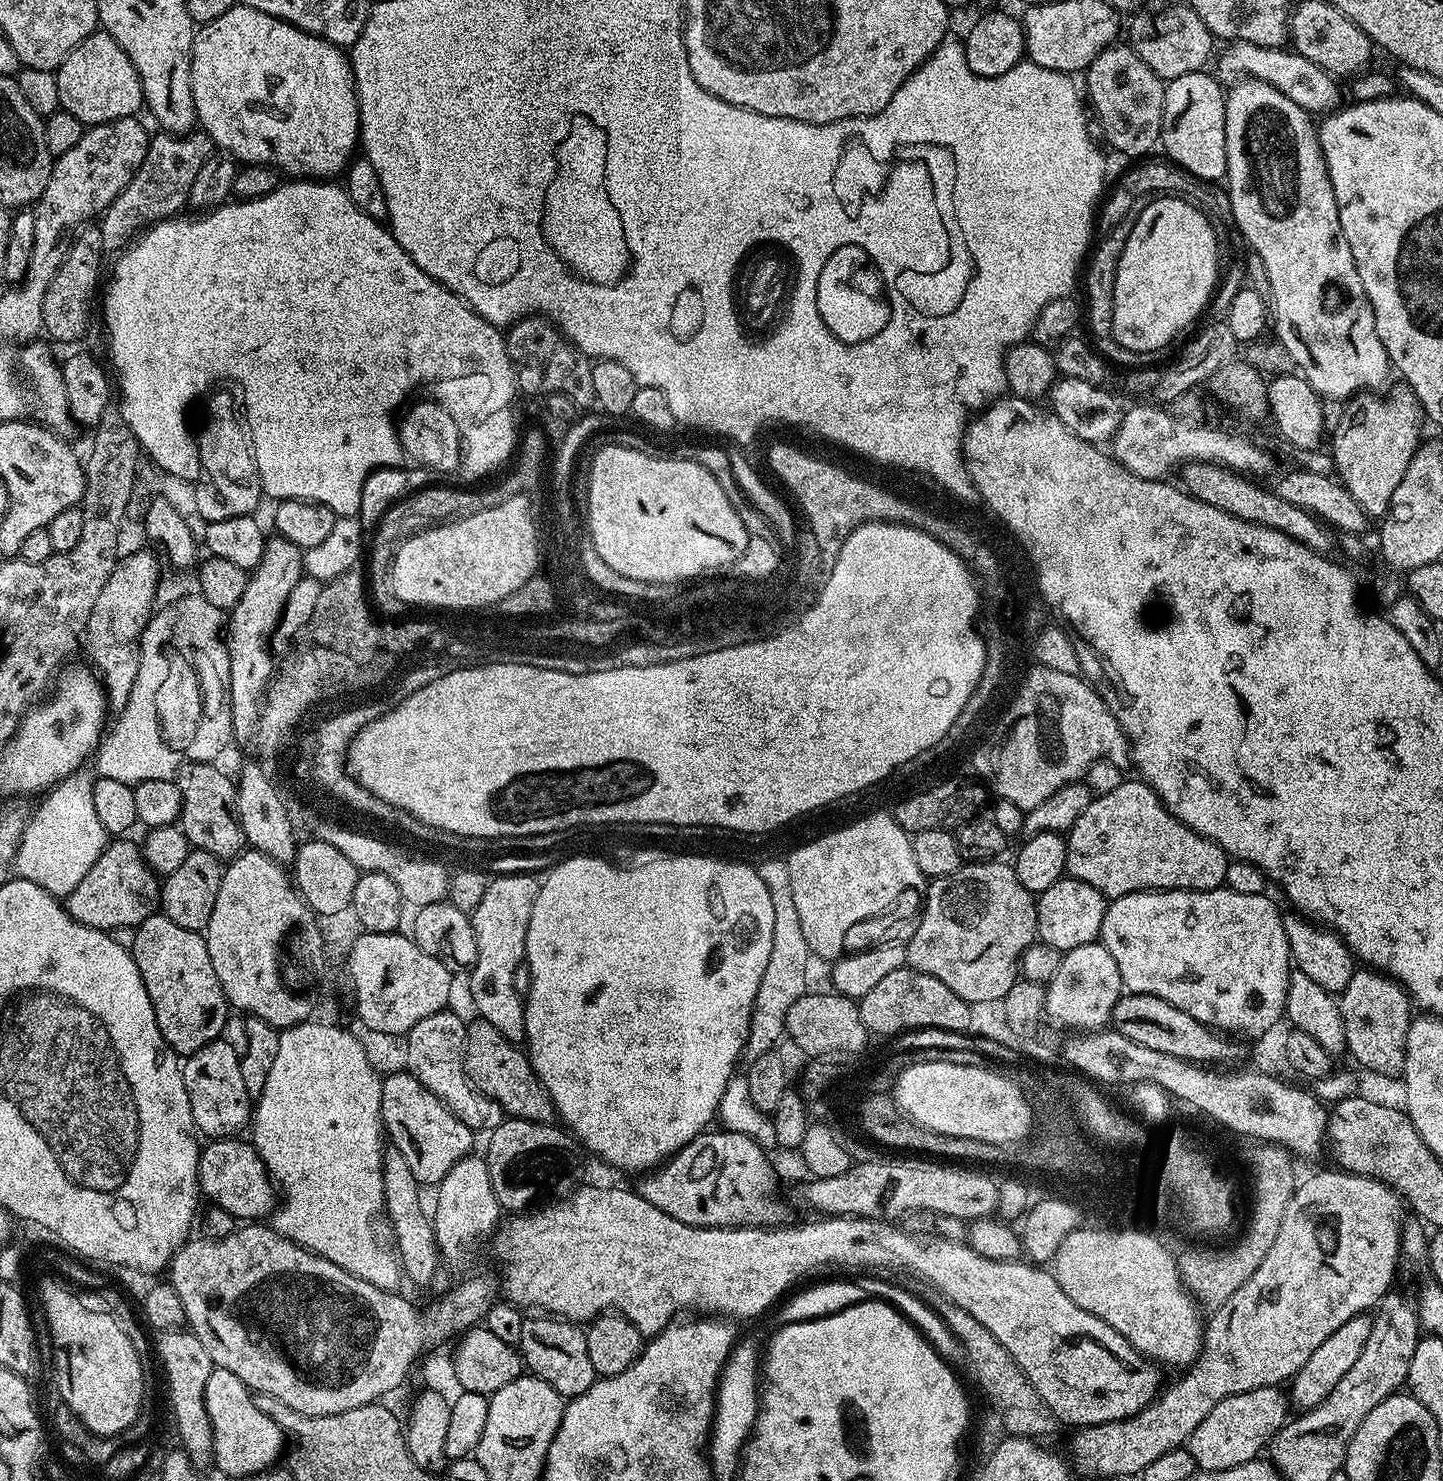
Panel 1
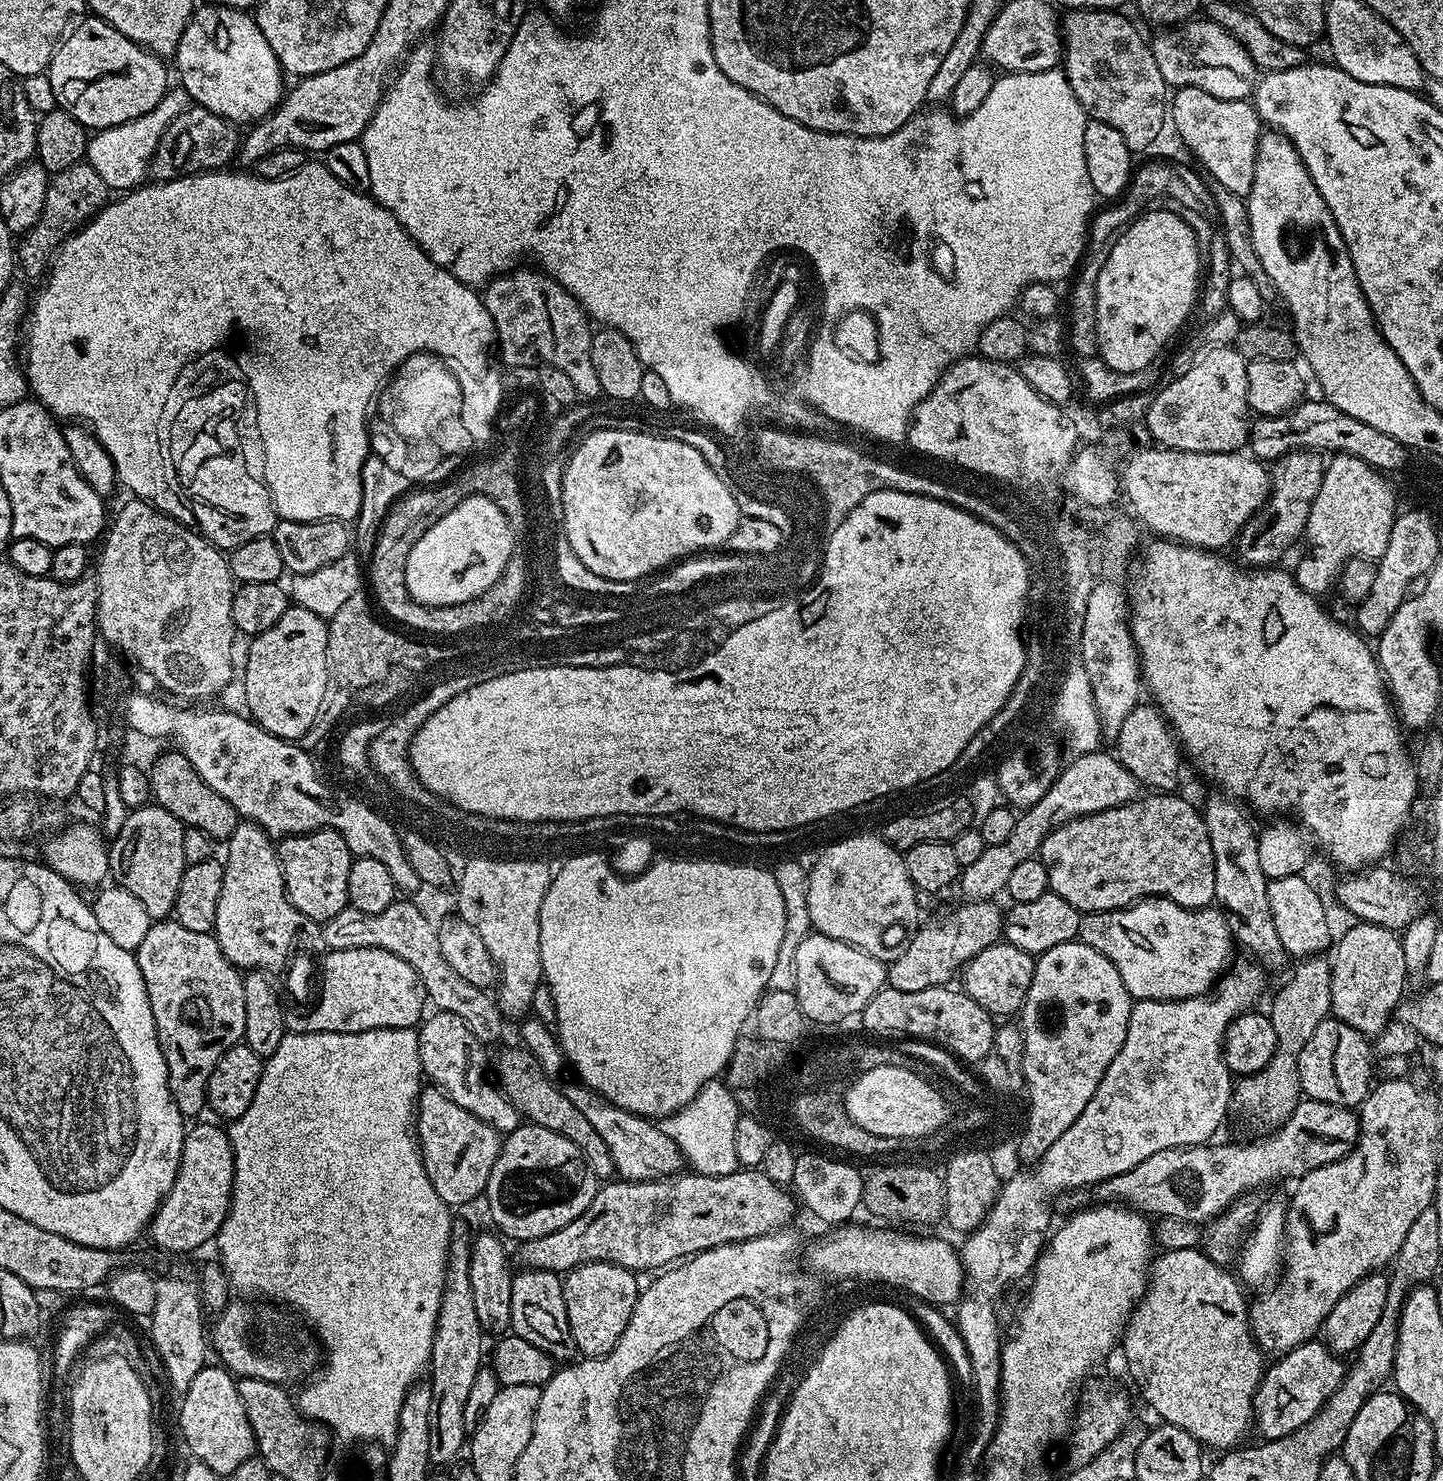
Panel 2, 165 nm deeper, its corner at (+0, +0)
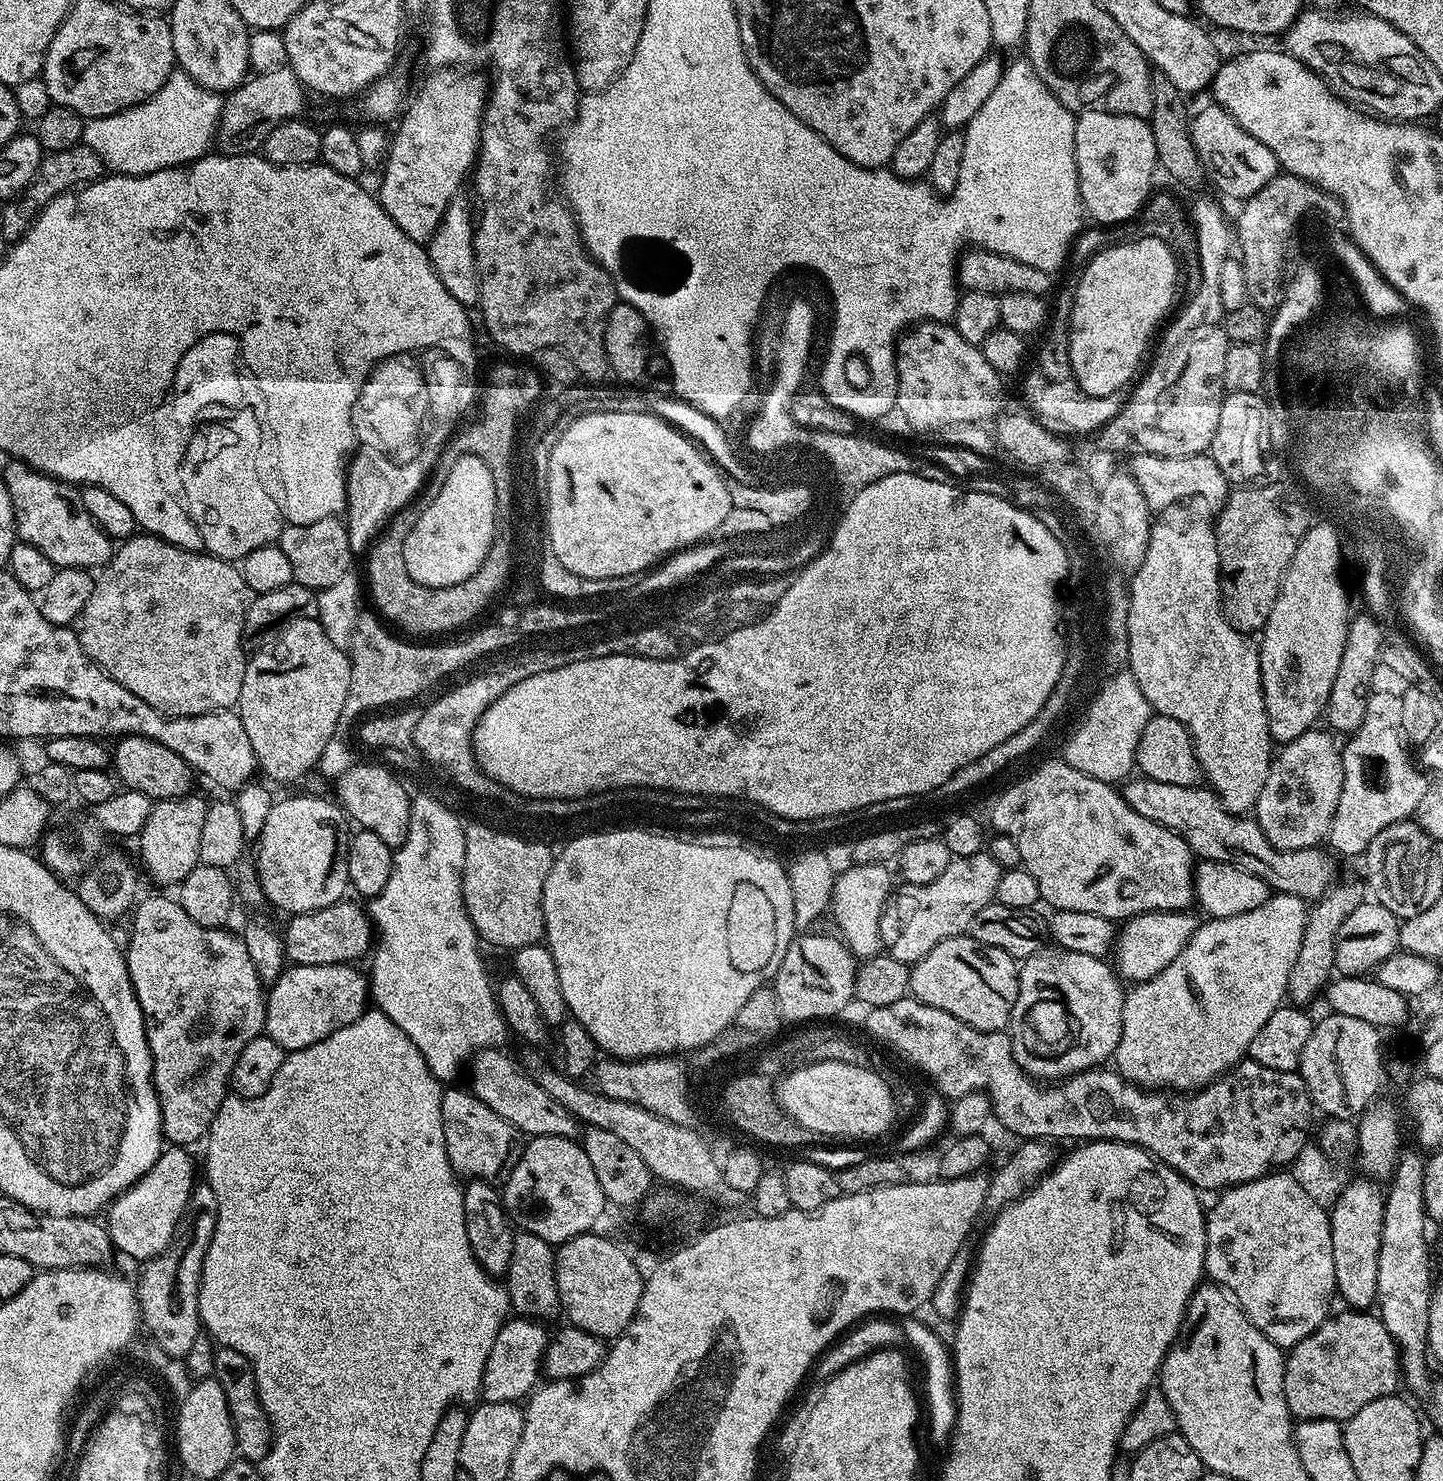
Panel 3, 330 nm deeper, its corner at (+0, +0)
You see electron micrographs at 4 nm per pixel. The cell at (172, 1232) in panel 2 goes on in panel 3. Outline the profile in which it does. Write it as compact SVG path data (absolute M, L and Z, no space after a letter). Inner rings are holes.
M168 1146L161 1151L160 1157L154 1162L154 1166L150 1166L150 1170L146 1170L146 1174L142 1174L142 1178L138 1178L138 1182L134 1182L124 1193L106 1209L106 1227L110 1238L112 1239L112 1247L117 1253L125 1252L132 1260L143 1262L145 1260L153 1260L158 1254L162 1254L171 1246L172 1241L176 1238L176 1230L180 1226L180 1219L184 1217L186 1206L190 1202L190 1194L198 1183L196 1177L196 1168L198 1172L198 1164L192 1161L192 1156L187 1147L184 1146Z

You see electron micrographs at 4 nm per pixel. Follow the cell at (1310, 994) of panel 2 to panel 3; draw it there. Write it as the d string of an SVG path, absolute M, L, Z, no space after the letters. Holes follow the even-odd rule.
M1342 880L1329 888L1327 895L1309 909L1301 949L1298 952L1297 961L1294 962L1288 983L1288 996L1293 1003L1307 1004L1306 1002L1319 991L1321 993L1325 989L1335 971L1338 930L1346 922L1347 915L1365 903L1365 900L1366 886L1363 881L1346 880L1343 882Z

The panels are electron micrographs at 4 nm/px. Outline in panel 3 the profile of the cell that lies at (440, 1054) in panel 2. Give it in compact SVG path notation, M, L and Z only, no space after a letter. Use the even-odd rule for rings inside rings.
M499 1047L481 1048L472 1057L470 1091L479 1100L486 1102L486 1106L490 1106L490 1110L494 1110L494 1114L498 1114L498 1118L510 1122L521 1134L527 1134L529 1137L561 1136L567 1140L576 1140L578 1136L576 1117L570 1114L570 1110L566 1110L566 1106L554 1102L554 1098L550 1098L550 1094L546 1094L546 1090L542 1090L542 1086L538 1086L531 1080L517 1061L515 1064L506 1053L500 1051L504 1050Z

